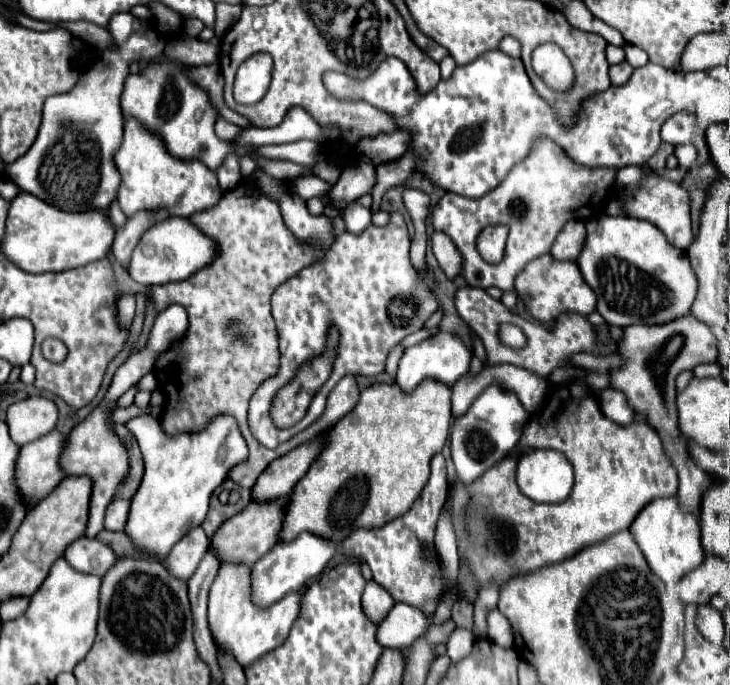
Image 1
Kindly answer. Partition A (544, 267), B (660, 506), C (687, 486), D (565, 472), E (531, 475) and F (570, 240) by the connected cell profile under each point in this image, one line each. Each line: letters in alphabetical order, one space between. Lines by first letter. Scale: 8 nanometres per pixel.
A
B
C
D E
F

